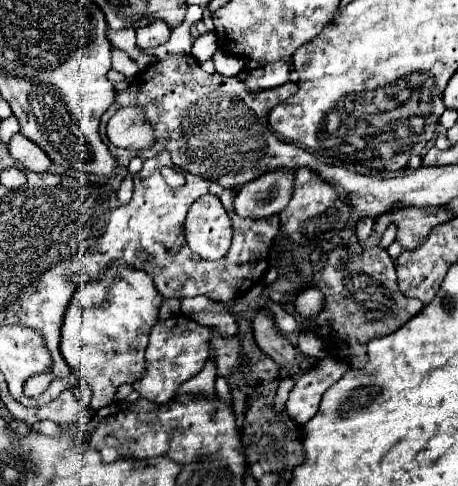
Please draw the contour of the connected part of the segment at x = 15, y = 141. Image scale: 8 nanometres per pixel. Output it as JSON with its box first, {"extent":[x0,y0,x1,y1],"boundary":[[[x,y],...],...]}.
{"extent":[8,133,50,173],"boundary":[[[16,133],[12,137],[12,141],[8,143],[8,151],[10,151],[12,159],[16,159],[20,163],[20,167],[24,167],[26,171],[42,173],[42,171],[48,171],[48,167],[50,167],[48,155],[44,155],[44,151],[36,143],[24,139],[22,133]]]}

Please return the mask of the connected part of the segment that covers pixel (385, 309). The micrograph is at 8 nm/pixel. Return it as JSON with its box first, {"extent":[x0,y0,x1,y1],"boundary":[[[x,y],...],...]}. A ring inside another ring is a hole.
{"extent":[300,245,424,369],"boundary":[[[344,245],[334,247],[326,253],[322,269],[312,275],[310,285],[322,291],[324,307],[316,317],[302,319],[300,329],[320,337],[328,357],[344,361],[350,369],[366,365],[366,343],[370,339],[398,331],[424,307],[422,301],[408,299],[398,291],[392,257],[380,245],[366,247],[362,253],[352,253]],[[344,255],[348,255],[346,263],[342,263]]]}

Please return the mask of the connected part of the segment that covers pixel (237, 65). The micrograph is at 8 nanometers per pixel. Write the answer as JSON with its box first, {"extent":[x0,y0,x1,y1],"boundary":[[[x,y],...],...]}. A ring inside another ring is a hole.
{"extent":[212,51,246,75],"boundary":[[[216,51],[212,59],[216,65],[216,71],[222,75],[238,75],[246,65],[246,61],[240,61],[240,57],[228,57],[228,55],[222,55],[220,51]]]}

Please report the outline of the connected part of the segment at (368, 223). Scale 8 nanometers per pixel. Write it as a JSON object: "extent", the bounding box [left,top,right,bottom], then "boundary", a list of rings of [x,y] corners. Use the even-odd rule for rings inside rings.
{"extent":[356,219,374,241],"boundary":[[[360,219],[360,221],[356,223],[356,235],[358,235],[358,239],[360,239],[360,241],[366,241],[366,239],[370,237],[372,225],[374,225],[374,221],[372,221],[372,219]]]}

